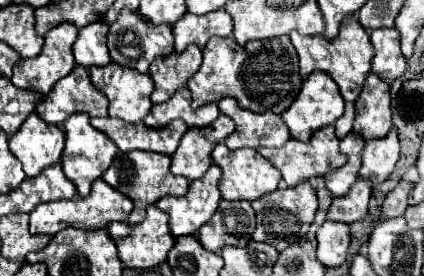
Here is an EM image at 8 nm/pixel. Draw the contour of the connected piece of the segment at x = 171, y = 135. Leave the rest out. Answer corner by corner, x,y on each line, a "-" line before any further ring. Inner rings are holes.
106,116
106,118
92,120
92,126
104,132
122,152
152,150
152,152
162,152
168,156
178,148
182,136
188,132
182,120
174,126
152,130
152,128
146,128
144,124
130,124
130,122

